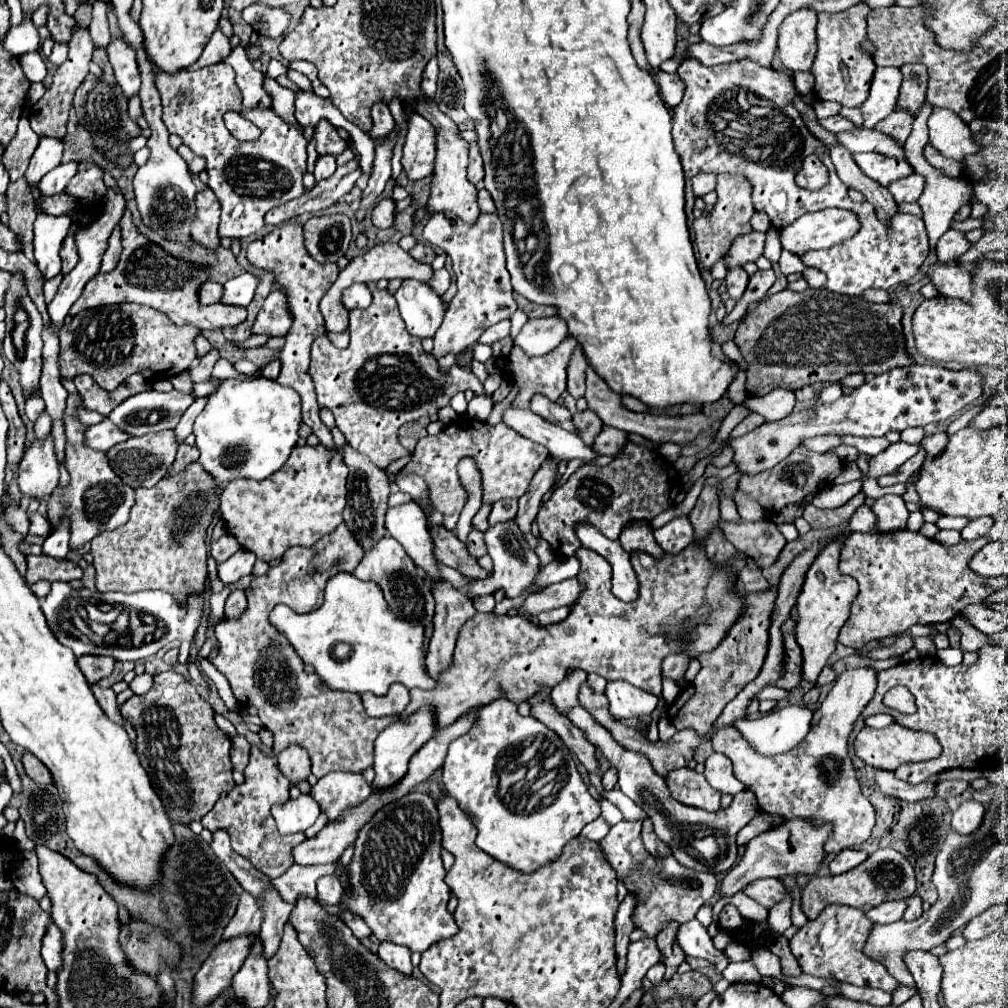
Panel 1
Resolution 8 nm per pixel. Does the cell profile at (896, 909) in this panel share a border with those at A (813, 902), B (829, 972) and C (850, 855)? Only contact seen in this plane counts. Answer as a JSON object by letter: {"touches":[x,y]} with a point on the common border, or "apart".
{"A":{"touches":[885,902]},"B":{"touches":[868,918]},"C":"apart"}

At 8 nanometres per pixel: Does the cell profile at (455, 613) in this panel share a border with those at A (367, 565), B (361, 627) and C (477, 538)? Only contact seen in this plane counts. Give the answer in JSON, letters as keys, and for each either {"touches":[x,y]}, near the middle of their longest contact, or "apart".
{"A":{"touches":[435,602]},"B":{"touches":[429,675]},"C":"apart"}

